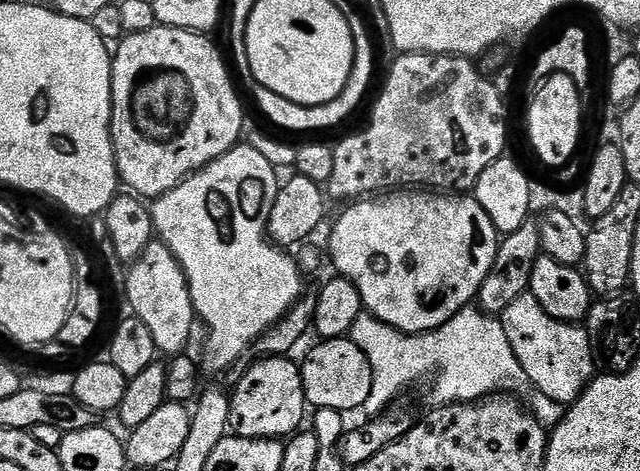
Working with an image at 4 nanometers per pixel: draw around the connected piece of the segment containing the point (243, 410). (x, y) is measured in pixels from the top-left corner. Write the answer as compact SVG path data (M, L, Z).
M288 355L268 356L257 361L247 374L232 389L229 402L229 426L234 436L243 438L259 438L260 440L281 440L293 435L306 423L307 405L301 364L289 360Z

